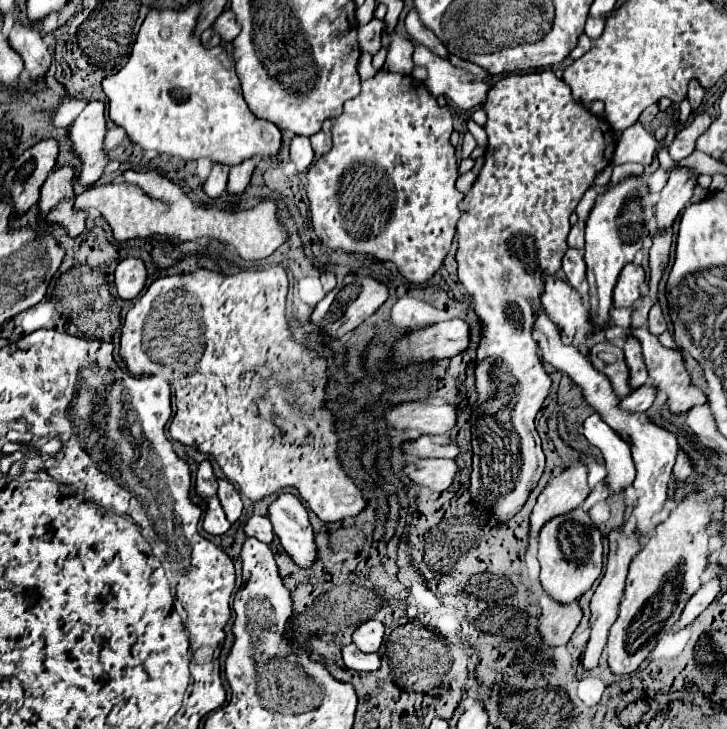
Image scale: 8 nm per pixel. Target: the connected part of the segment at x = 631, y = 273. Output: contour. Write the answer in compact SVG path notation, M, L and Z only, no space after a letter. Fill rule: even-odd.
M627 264L615 284L613 302L617 308L631 308L641 298L641 286L645 284L645 270L637 264Z

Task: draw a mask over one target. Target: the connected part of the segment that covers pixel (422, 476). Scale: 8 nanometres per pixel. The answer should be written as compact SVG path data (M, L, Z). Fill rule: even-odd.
M419 460L417 464L409 464L405 474L419 486L443 492L453 484L453 478L459 474L459 470L461 468L455 460Z

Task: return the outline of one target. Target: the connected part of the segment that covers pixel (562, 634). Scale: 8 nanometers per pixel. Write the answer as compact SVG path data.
M543 594L541 600L541 618L539 618L539 632L547 646L563 646L569 642L573 630L583 618L583 610L579 600L571 604L555 602L549 594Z

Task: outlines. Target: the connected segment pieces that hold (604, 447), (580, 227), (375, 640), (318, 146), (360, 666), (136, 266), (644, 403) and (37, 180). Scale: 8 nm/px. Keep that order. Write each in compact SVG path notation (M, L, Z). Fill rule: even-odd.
M591 414L585 424L583 424L583 434L585 438L601 450L605 464L607 464L607 478L605 482L609 484L609 488L613 492L625 488L627 484L633 482L635 478L635 466L633 466L633 458L629 452L629 444L625 444L625 440L617 438L613 434L613 430L609 430L609 426L605 422L601 422L601 418L597 418L597 414Z
M577 222L573 228L571 228L571 232L569 232L569 246L579 246L579 250L581 250L581 246L583 246L583 236L585 236L585 224L581 224L581 222Z
M369 620L355 630L353 642L365 652L377 652L383 644L383 636L385 636L385 626L377 620Z
M327 120L321 128L321 132L311 136L311 146L315 150L315 156L323 156L331 150L331 120Z
M349 644L343 648L343 660L351 670L359 670L359 672L373 672L373 670L379 670L381 666L379 654L365 654L355 644Z
M125 258L117 264L115 270L115 288L119 298L133 300L139 296L147 282L147 268L141 258Z
M641 386L621 400L621 408L631 412L645 412L647 408L651 408L655 398L657 398L657 390L653 386Z
M45 138L25 150L7 172L1 192L11 194L17 214L27 212L39 200L39 190L47 176L53 172L59 154L59 142Z

